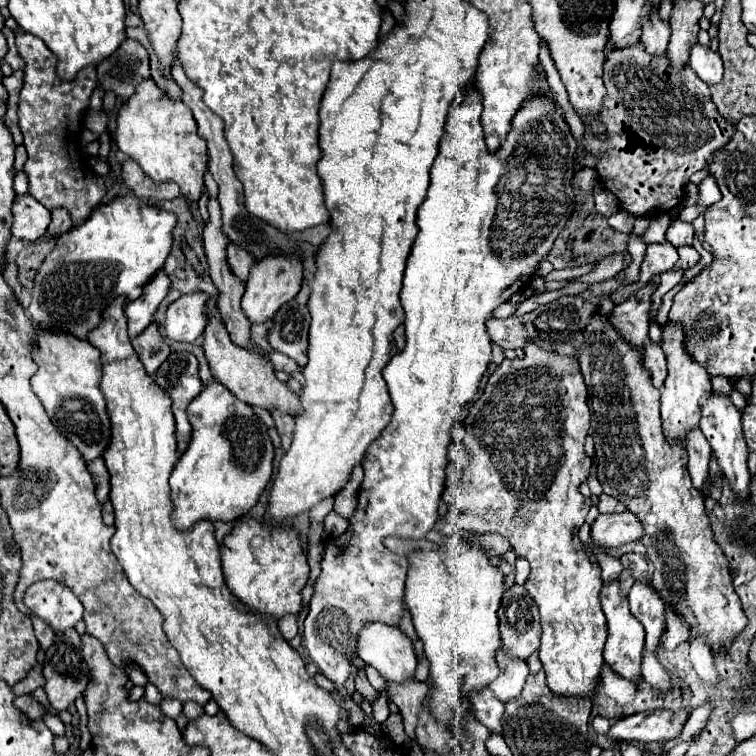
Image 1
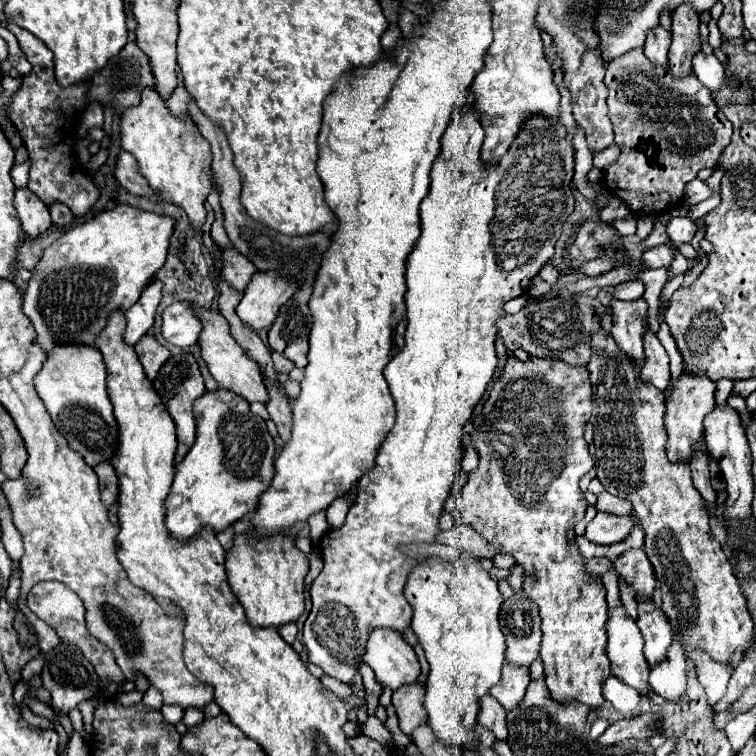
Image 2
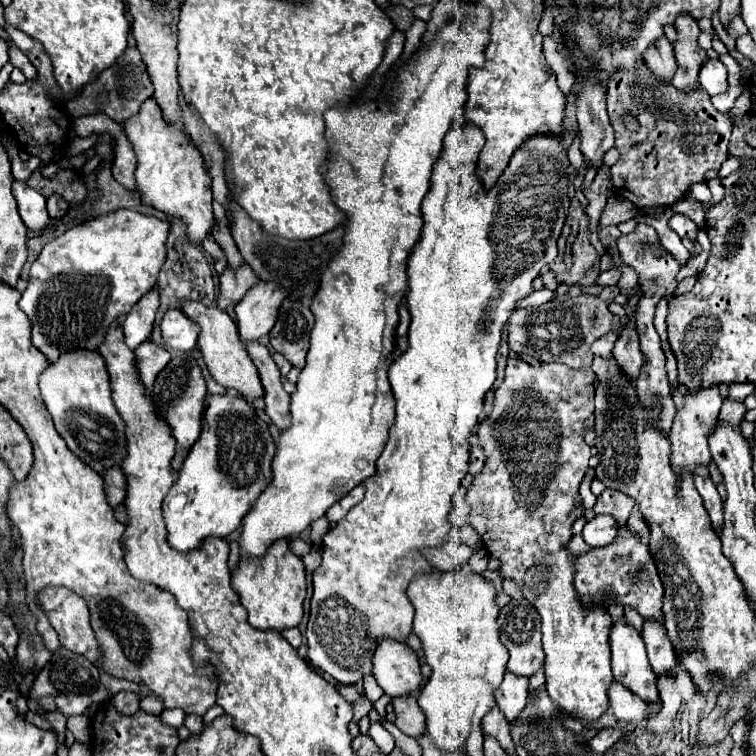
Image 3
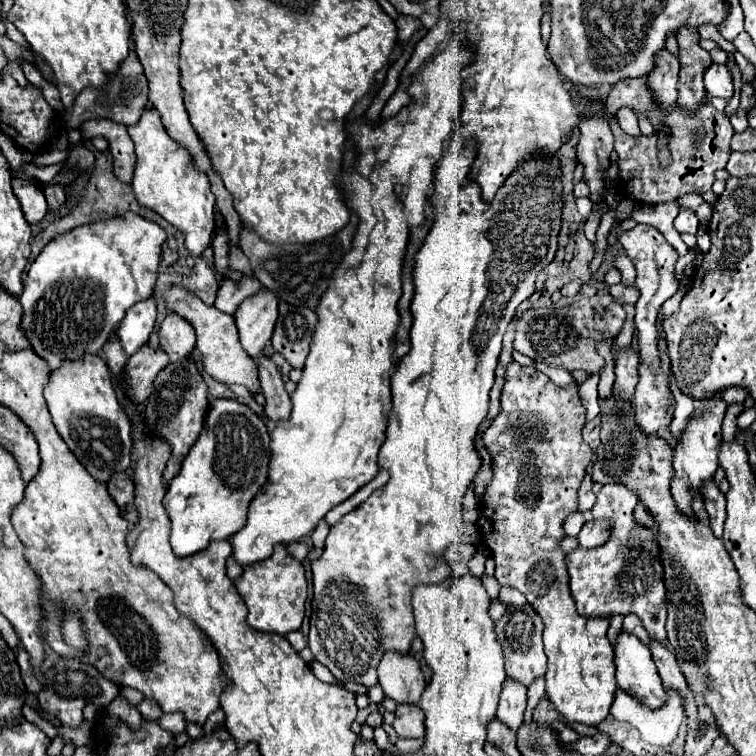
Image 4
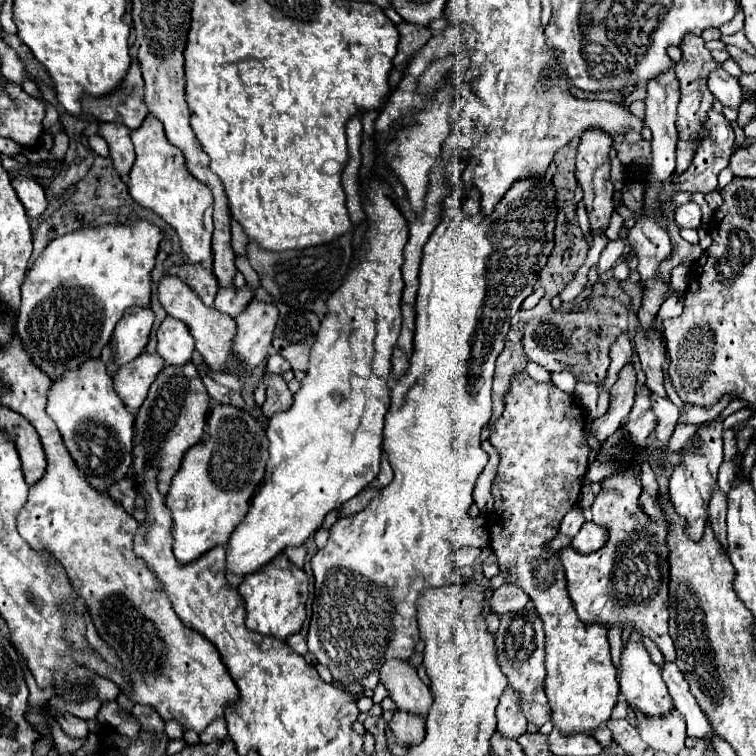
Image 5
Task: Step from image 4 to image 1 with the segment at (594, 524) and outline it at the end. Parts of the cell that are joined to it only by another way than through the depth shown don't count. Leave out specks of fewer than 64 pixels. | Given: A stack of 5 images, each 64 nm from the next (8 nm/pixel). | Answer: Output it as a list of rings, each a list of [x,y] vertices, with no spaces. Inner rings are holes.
[[[628,510],[622,514],[600,514],[592,524],[594,542],[606,548],[620,548],[628,542],[642,540],[642,536],[642,522]]]

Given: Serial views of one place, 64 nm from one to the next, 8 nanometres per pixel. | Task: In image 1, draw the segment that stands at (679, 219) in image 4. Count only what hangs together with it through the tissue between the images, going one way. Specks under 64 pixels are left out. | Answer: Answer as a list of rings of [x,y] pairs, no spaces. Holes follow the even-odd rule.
[[[674,218],[670,222],[670,228],[666,232],[666,240],[672,244],[672,246],[692,246],[692,240],[694,240],[694,226],[692,224],[686,224],[678,218]]]

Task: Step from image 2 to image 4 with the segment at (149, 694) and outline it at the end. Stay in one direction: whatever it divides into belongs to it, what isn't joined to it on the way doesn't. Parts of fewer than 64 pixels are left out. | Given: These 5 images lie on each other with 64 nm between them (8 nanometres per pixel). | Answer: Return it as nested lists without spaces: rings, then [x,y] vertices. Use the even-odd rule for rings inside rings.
[[[144,700],[138,704],[138,710],[144,718],[150,718],[150,720],[158,720],[162,716],[162,710],[158,708],[158,704],[154,704],[152,700]]]

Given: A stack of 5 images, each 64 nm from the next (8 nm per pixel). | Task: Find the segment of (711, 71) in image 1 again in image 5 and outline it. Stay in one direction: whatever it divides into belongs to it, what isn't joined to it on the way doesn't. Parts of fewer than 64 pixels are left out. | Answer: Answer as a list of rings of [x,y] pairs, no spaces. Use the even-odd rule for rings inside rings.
[[[718,68],[714,72],[710,72],[708,76],[708,88],[710,92],[724,104],[730,108],[738,108],[742,104],[742,86],[738,84],[736,78],[732,78],[726,70]]]

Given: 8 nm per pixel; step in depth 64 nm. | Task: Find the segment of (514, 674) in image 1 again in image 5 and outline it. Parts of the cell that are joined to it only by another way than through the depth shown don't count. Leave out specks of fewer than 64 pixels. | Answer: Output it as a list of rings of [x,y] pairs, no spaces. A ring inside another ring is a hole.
[[[510,686],[506,688],[498,704],[498,732],[510,738],[518,738],[526,732],[526,718],[518,704],[518,692],[514,692],[514,688]]]

